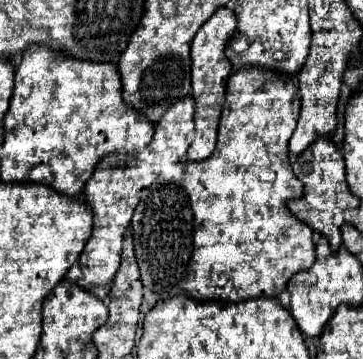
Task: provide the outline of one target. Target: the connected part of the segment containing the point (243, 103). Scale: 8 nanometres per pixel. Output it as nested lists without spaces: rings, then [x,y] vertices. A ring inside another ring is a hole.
[[[249,67],[249,71],[235,71],[229,77],[227,99],[225,99],[221,121],[219,121],[219,137],[217,137],[215,151],[203,161],[183,163],[175,179],[167,179],[159,175],[143,191],[141,203],[137,205],[133,213],[131,229],[133,229],[133,239],[135,239],[135,255],[137,255],[137,263],[141,269],[141,283],[145,287],[155,291],[161,299],[167,299],[173,295],[187,295],[197,301],[245,301],[245,299],[255,299],[255,297],[279,297],[279,293],[285,289],[287,281],[295,273],[305,271],[305,267],[311,267],[311,263],[315,261],[313,229],[309,229],[309,225],[303,223],[301,219],[293,217],[293,213],[287,207],[289,199],[299,199],[303,195],[301,181],[291,171],[289,149],[287,149],[289,137],[297,125],[299,109],[301,109],[301,95],[299,95],[299,85],[295,79],[277,79],[277,75],[269,75],[269,71],[257,71],[257,67]]]

